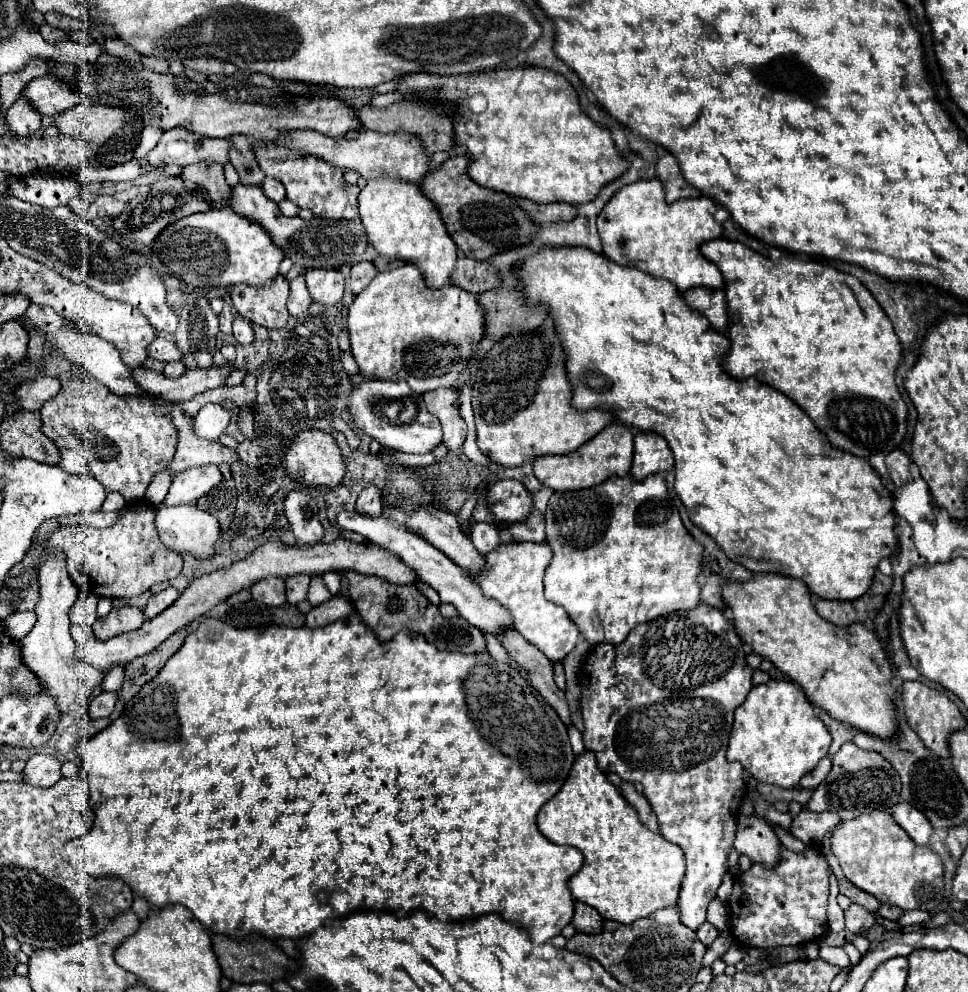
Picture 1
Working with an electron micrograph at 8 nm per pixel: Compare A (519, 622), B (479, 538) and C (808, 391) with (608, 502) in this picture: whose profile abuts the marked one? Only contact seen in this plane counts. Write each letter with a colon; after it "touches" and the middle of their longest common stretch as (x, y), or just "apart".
A: touches (552, 601)
B: apart
C: apart

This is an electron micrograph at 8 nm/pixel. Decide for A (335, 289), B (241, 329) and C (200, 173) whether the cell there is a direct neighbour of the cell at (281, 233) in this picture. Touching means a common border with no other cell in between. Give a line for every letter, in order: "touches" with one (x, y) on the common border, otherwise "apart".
A: touches (322, 268)
B: apart
C: touches (230, 197)

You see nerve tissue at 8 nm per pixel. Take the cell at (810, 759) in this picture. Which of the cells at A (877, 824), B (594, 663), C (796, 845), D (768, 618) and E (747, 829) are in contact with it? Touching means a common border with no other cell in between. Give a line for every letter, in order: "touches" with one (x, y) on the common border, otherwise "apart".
A: apart
B: touches (730, 731)
C: apart
D: touches (803, 692)
E: apart

